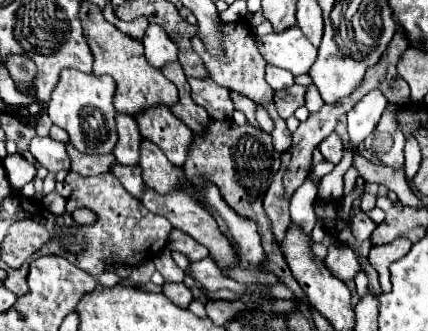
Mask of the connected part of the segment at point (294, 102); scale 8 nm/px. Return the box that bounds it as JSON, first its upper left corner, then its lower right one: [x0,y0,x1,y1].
[273,84,307,120]

